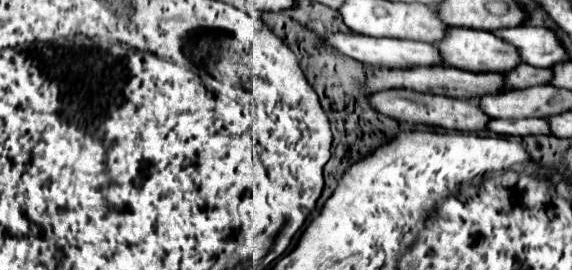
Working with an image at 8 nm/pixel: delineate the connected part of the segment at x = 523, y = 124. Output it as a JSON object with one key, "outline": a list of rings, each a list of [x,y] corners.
{"outline":[[[492,119],[488,129],[498,135],[550,135],[546,119]]]}

